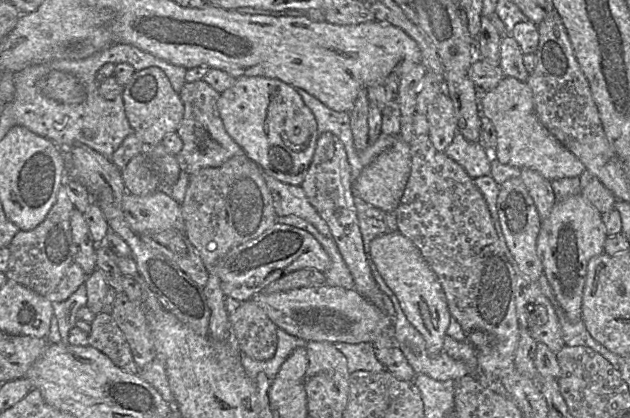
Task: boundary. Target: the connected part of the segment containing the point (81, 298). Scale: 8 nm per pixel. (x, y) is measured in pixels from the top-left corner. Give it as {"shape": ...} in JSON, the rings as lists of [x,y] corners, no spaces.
{"shape":[[[86,280],[78,289],[71,294],[65,301],[52,302],[54,315],[57,318],[59,332],[61,336],[60,343],[69,344],[68,336],[70,330],[75,326],[77,311],[86,306],[87,303],[87,288]]]}

